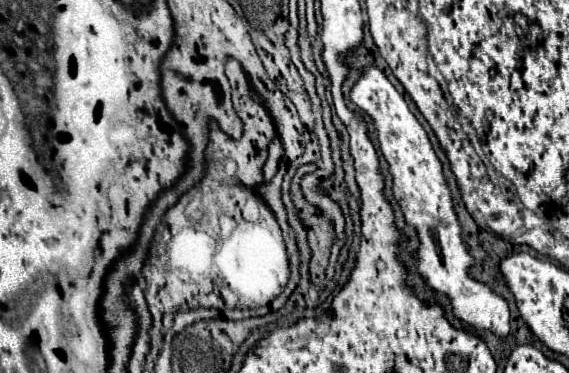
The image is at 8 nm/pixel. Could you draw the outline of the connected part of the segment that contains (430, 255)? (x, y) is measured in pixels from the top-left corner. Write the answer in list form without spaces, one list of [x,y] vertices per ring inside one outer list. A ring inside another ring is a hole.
[[[376,65],[360,67],[360,75],[350,89],[350,101],[374,123],[380,153],[392,175],[392,195],[400,205],[404,221],[418,233],[420,243],[414,251],[414,263],[426,289],[450,297],[452,313],[464,325],[472,327],[474,331],[492,331],[496,337],[506,337],[510,331],[508,303],[492,293],[488,285],[468,277],[472,257],[468,247],[462,243],[450,189],[442,175],[442,163],[436,157],[424,127],[416,121],[404,97]]]

